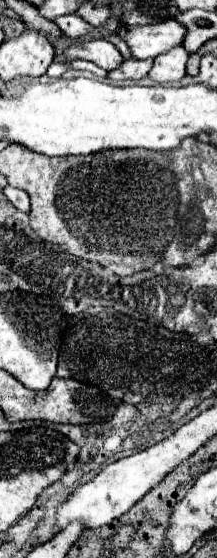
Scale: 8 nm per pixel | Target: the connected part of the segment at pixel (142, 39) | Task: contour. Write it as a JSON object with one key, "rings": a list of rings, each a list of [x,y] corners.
{"rings":[[[166,20],[150,26],[120,26],[118,30],[134,58],[156,58],[168,52],[184,42],[186,32],[186,26],[178,20]]]}

